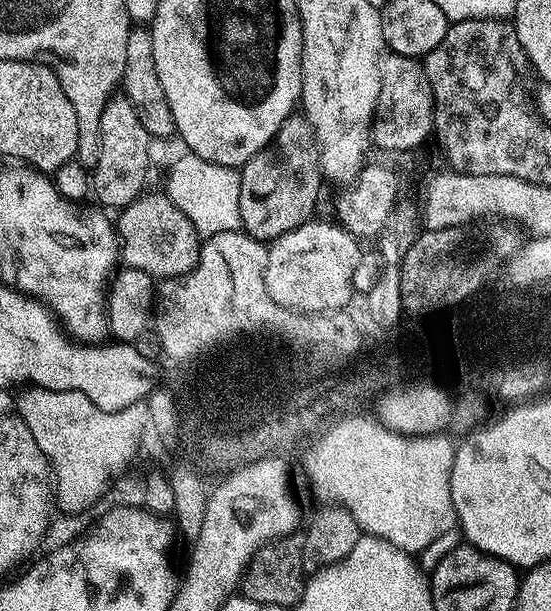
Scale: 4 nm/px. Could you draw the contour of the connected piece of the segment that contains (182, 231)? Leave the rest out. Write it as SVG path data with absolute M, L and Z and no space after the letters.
M142 193L134 203L120 208L118 215L121 216L116 216L115 230L119 236L119 259L125 267L134 267L162 280L188 275L197 266L202 240L192 221L172 203L168 194Z

